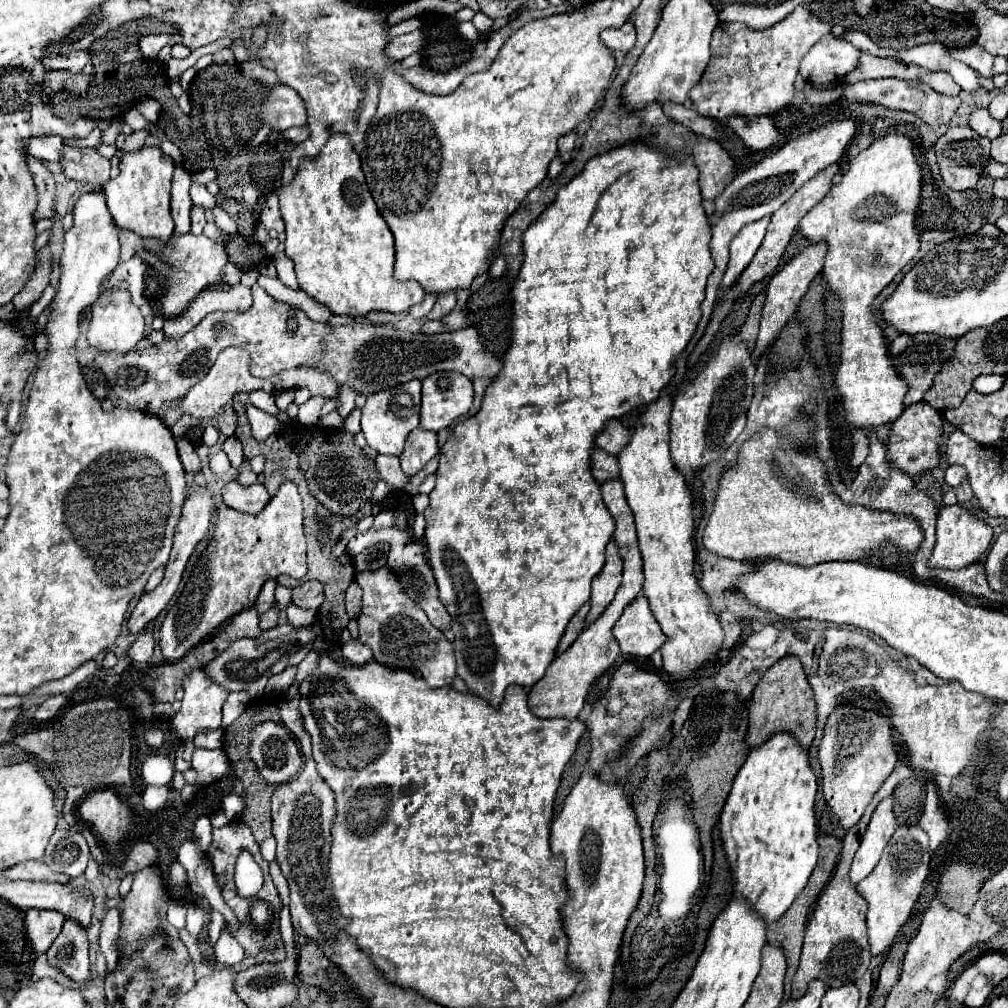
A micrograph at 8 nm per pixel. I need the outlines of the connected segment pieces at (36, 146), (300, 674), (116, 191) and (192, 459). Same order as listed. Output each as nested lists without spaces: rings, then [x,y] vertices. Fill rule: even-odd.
[[[43,137],[43,139],[29,139],[27,141],[27,151],[39,161],[47,163],[59,163],[61,155],[61,137]]]
[[[309,649],[309,651],[307,651],[307,655],[305,655],[305,659],[297,665],[297,675],[295,675],[295,681],[305,679],[305,677],[313,671],[313,667],[317,665],[317,659],[315,659],[315,657],[319,657],[319,653],[317,653],[315,649]]]
[[[145,147],[123,157],[121,173],[103,185],[109,211],[121,229],[133,231],[147,239],[169,241],[169,237],[173,235],[173,219],[169,211],[173,169],[173,159],[159,147]]]
[[[181,439],[181,441],[177,441],[177,447],[179,447],[179,457],[181,457],[181,463],[183,463],[183,469],[187,473],[199,473],[203,465],[201,465],[193,445],[187,439]]]

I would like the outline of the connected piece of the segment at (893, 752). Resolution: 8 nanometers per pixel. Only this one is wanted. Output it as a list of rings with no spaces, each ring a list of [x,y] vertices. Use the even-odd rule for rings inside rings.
[[[837,707],[827,719],[817,753],[821,763],[823,797],[845,831],[857,825],[873,795],[897,767],[899,757],[891,733],[891,721],[887,717],[857,707]]]

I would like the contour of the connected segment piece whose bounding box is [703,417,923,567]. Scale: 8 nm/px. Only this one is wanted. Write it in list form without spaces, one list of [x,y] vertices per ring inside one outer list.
[[[799,417],[783,433],[763,429],[743,443],[737,467],[725,471],[719,481],[703,545],[729,559],[781,559],[807,567],[837,559],[869,561],[867,553],[887,541],[899,545],[903,557],[911,557],[923,539],[919,523],[911,517],[841,503],[829,487],[825,465],[817,453],[811,447],[797,451],[791,445],[793,439],[809,443],[811,435],[811,421]]]

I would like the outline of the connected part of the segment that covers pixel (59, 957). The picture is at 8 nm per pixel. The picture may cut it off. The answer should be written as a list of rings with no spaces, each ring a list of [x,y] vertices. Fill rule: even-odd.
[[[67,919],[59,937],[47,951],[47,961],[69,979],[77,983],[89,983],[91,971],[89,971],[87,931],[81,925]]]

